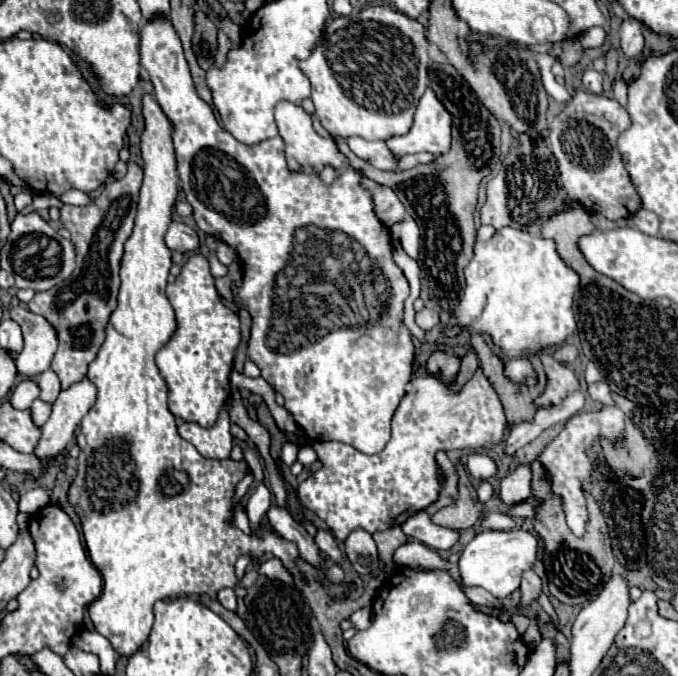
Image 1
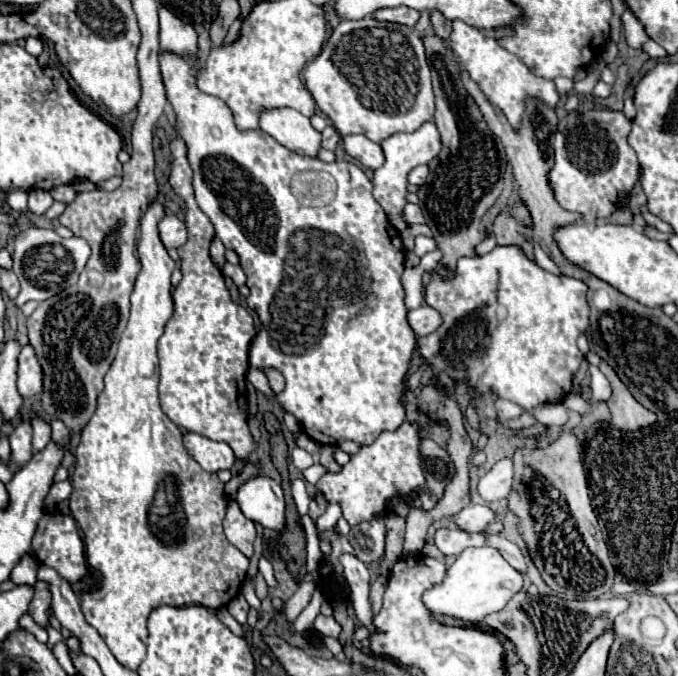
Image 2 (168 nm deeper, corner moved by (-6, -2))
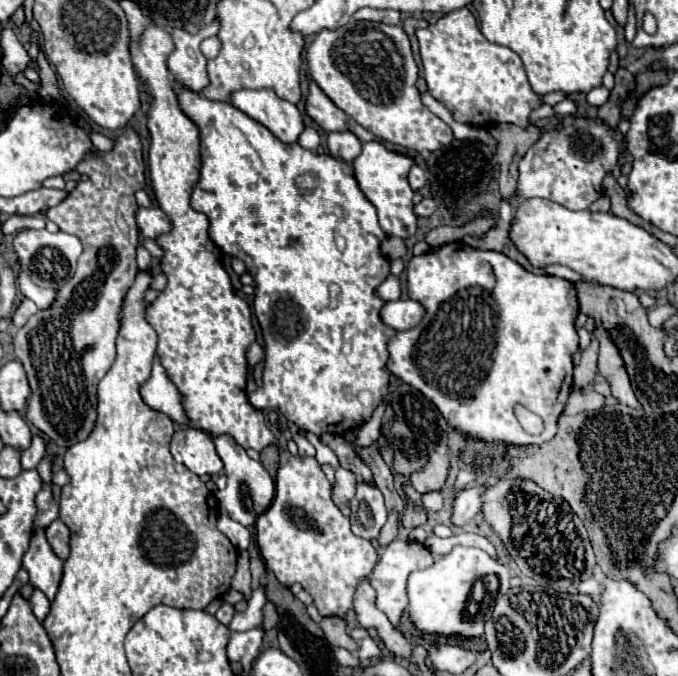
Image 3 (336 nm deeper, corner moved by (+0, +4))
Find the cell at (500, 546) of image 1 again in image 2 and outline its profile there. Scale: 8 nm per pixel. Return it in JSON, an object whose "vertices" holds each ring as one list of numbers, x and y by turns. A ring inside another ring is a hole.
{"vertices":[[490,545,472,547,472,549,464,549,456,557,442,585,436,585,434,589,424,593,424,603,434,615,442,613,472,623,482,623,482,619,488,613,504,609,506,603,512,599,512,595,516,595,522,589,522,585,524,585,524,577,518,571,512,571,510,563,498,553,498,549]]}

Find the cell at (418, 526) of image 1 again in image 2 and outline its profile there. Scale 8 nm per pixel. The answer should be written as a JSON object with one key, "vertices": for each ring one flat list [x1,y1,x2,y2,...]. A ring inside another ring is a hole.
{"vertices":[[440,527,434,535,434,545,444,555,460,555,466,547,482,547,486,537,482,533,466,533,458,527]]}

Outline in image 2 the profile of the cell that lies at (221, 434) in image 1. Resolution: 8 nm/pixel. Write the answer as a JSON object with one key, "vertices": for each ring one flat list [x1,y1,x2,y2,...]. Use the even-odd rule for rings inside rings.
{"vertices":[[186,433,184,445,188,453,202,465,206,471,220,471,220,469,232,469,236,457,234,451,228,447,228,443,212,441,198,433]]}

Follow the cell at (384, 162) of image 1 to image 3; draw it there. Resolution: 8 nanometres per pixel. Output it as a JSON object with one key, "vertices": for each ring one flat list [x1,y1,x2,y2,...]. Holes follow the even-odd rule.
{"vertices":[[350,131,330,133,328,135,328,151,336,159,344,159,346,163,352,163,358,157,358,153,362,151,362,143]]}

